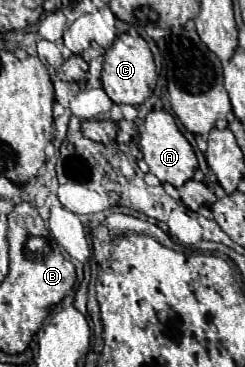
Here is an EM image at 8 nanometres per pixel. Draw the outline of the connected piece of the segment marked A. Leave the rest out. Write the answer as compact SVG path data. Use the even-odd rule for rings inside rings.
M159 109L159 111L151 111L143 125L141 125L141 141L139 141L141 153L145 163L149 165L149 171L161 181L161 183L171 183L173 187L183 187L183 183L187 183L193 173L197 171L197 157L193 153L193 147L189 145L189 141L183 137L183 133L179 131L175 119Z

